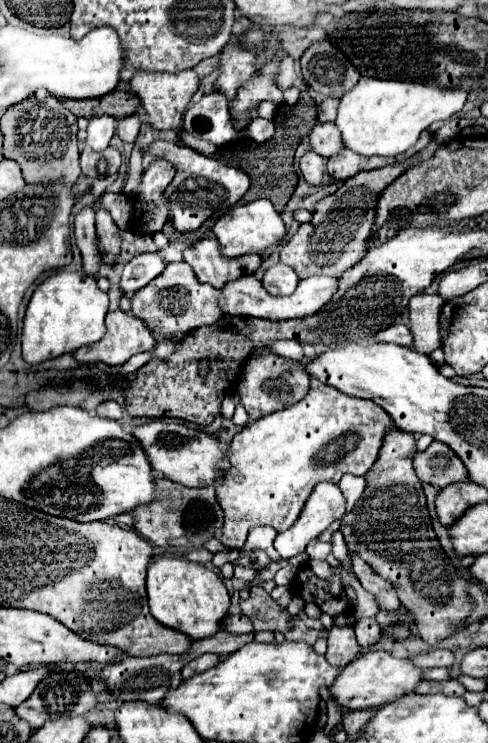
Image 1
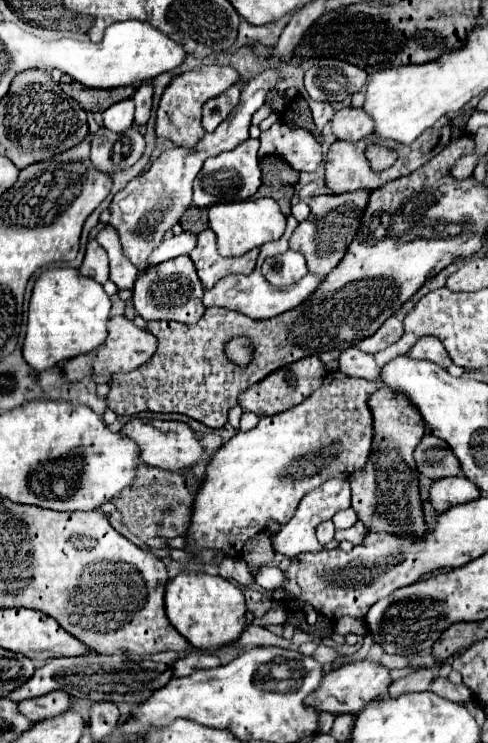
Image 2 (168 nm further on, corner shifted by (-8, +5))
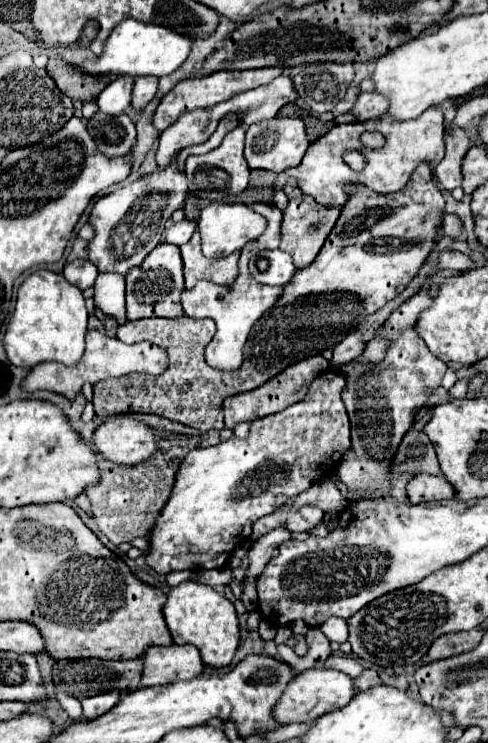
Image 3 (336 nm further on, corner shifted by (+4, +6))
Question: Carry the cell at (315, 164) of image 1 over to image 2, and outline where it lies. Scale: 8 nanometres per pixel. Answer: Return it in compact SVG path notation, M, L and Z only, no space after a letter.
M278 120L268 131L260 133L260 159L280 155L296 171L316 171L324 153L308 129L290 129Z

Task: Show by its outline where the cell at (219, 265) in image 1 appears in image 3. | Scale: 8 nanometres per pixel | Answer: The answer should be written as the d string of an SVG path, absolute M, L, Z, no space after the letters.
M196 232L188 244L180 248L184 260L184 280L186 288L196 286L200 280L210 280L216 284L232 284L238 276L238 256L240 252L232 252L224 258L206 258L200 250L200 234Z

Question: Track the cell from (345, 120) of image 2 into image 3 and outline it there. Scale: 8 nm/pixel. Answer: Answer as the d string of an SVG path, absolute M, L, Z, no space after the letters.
M376 92L360 94L356 104L350 108L350 114L356 118L356 122L378 118L384 114L384 98L380 98Z

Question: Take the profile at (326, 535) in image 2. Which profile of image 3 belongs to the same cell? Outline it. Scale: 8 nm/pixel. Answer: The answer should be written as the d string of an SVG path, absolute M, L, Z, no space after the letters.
M306 506L306 508L300 508L296 512L290 512L290 510L276 510L276 514L270 514L266 518L260 518L254 528L252 528L252 540L258 540L262 534L266 534L268 530L274 530L276 526L288 526L292 532L308 532L312 530L314 526L318 526L324 518L324 512L322 510L316 510L314 506Z

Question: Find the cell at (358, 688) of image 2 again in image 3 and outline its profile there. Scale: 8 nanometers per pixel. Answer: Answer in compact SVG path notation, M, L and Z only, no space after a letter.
M310 668L300 672L296 676L296 682L292 682L288 690L284 690L280 702L276 704L276 718L280 718L280 724L290 724L290 722L312 724L322 714L346 706L354 694L356 694L354 678L350 678L348 674L342 674L340 670L328 670L328 668Z

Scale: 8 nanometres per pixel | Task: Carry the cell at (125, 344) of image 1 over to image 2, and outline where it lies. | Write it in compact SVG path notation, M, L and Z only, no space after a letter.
M124 315L122 317L112 317L108 321L108 337L106 337L106 341L98 349L66 361L62 365L62 371L64 371L66 381L70 381L70 383L80 381L84 375L94 375L96 371L104 371L104 373L106 371L108 373L120 373L122 371L122 373L128 373L128 371L144 365L148 359L152 359L152 355L156 353L156 347L158 347L156 337L150 335L146 329L136 327Z

